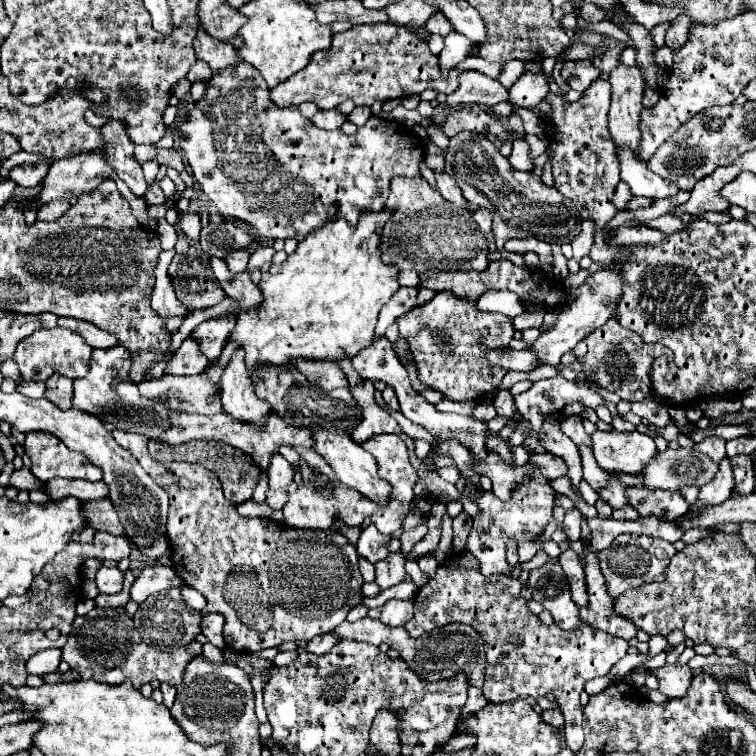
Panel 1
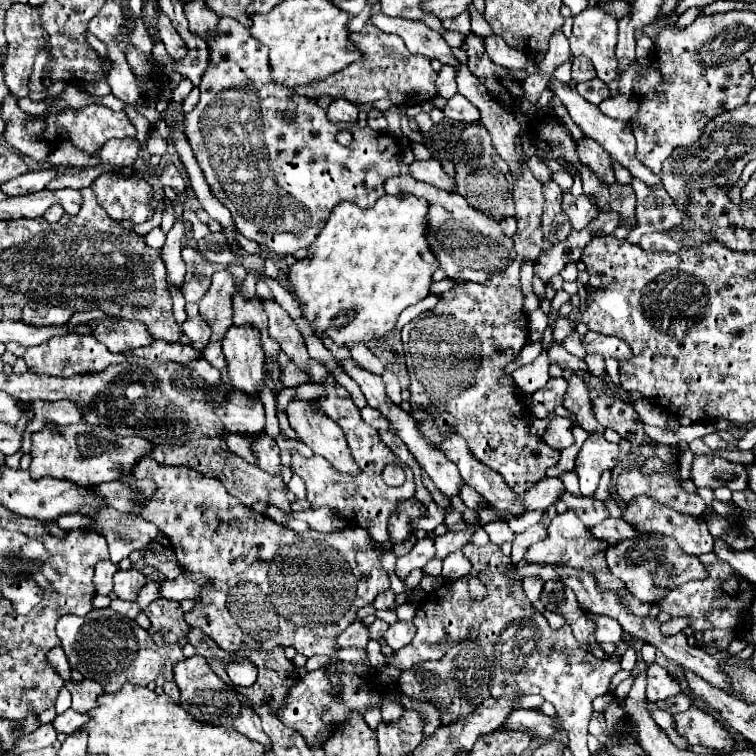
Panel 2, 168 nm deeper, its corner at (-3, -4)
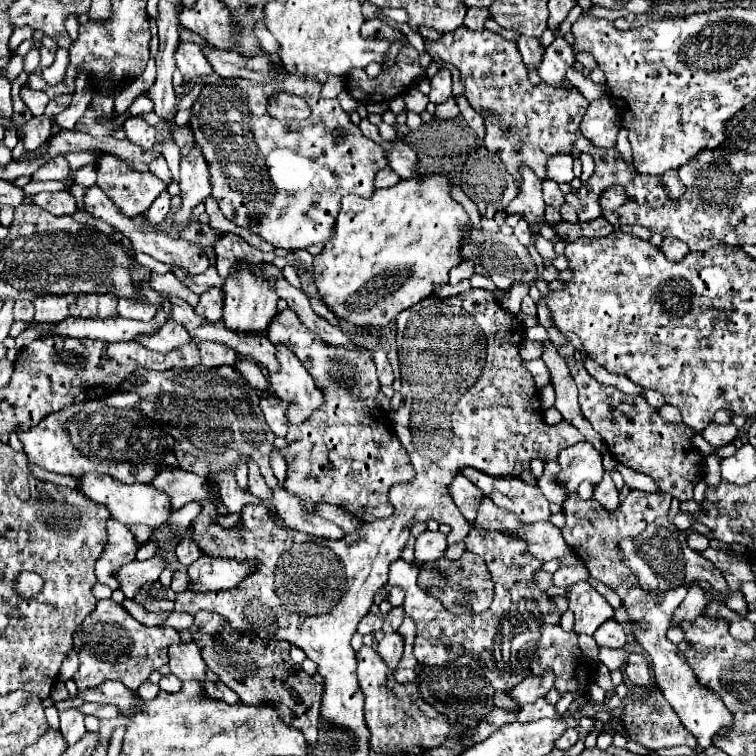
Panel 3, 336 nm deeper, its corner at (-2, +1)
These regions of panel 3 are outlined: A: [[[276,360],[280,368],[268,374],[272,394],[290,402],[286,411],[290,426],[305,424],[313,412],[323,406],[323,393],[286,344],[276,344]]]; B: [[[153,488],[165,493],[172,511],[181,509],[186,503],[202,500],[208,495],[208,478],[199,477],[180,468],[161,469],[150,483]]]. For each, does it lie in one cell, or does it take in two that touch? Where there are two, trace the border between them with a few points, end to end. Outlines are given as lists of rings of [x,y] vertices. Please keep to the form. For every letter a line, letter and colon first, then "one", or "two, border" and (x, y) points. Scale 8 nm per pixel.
A: one
B: one

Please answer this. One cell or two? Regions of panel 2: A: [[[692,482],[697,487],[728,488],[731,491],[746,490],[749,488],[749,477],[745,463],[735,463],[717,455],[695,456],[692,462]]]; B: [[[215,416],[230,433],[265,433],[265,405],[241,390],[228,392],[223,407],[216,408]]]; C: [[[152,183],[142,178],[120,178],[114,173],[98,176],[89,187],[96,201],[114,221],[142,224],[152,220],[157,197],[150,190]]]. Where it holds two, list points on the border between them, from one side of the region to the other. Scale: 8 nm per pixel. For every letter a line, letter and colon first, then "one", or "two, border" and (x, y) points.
A: one
B: one
C: one

